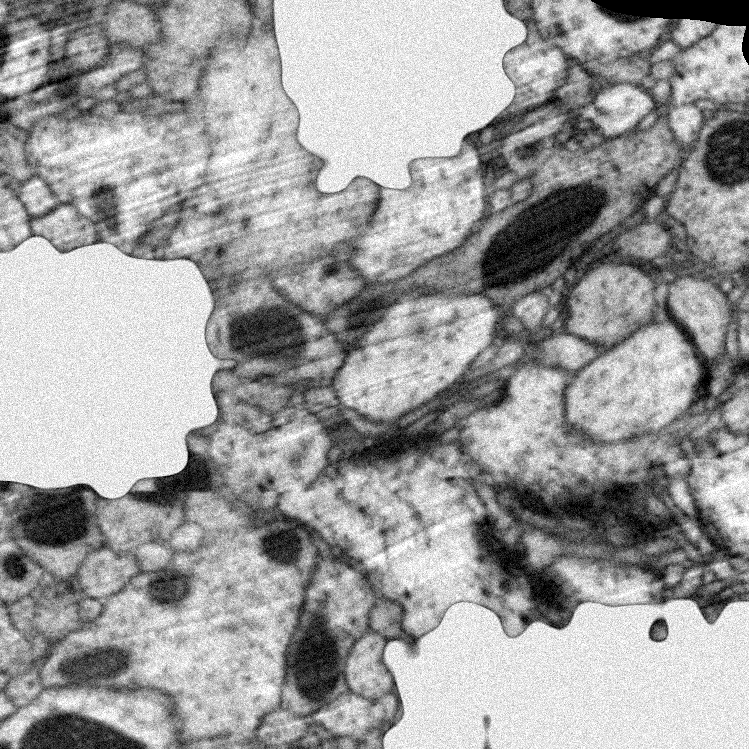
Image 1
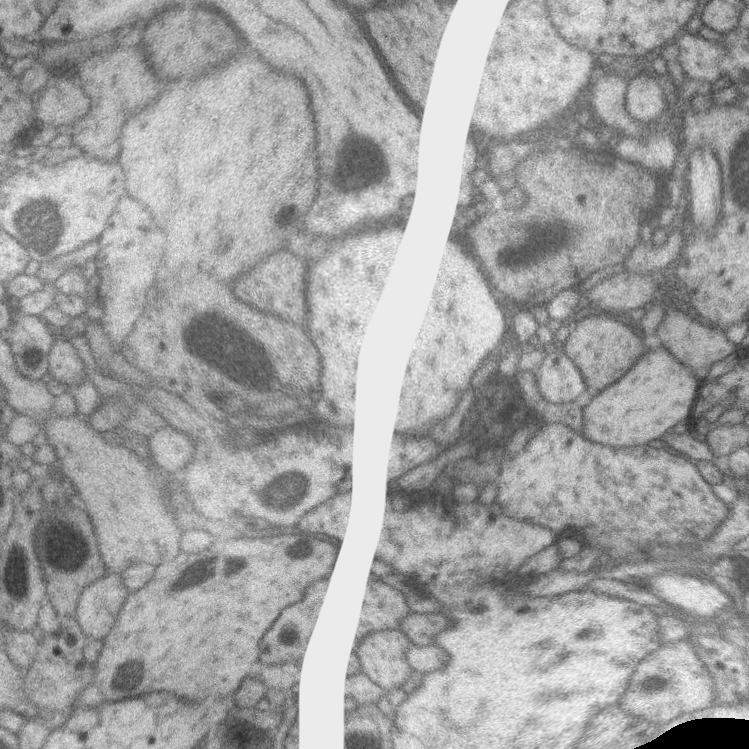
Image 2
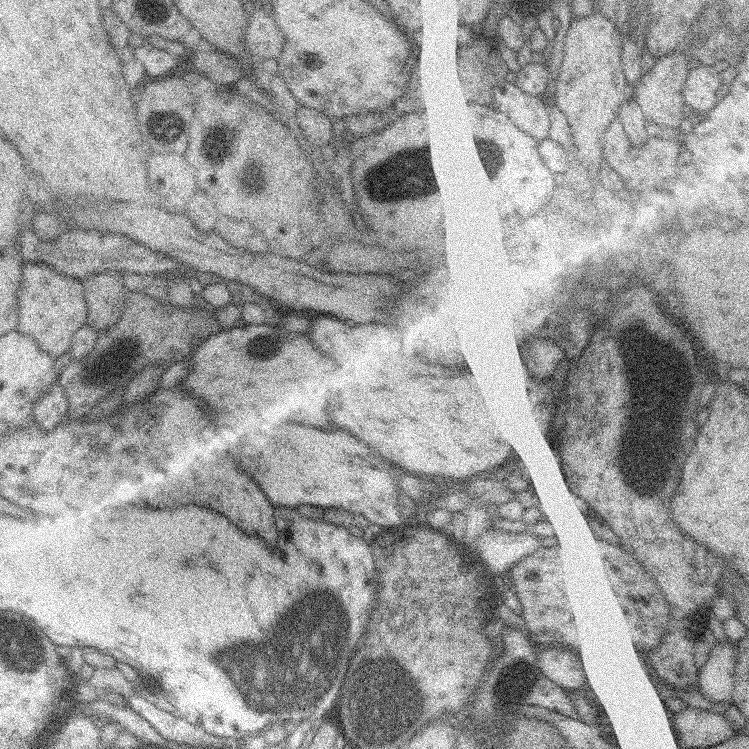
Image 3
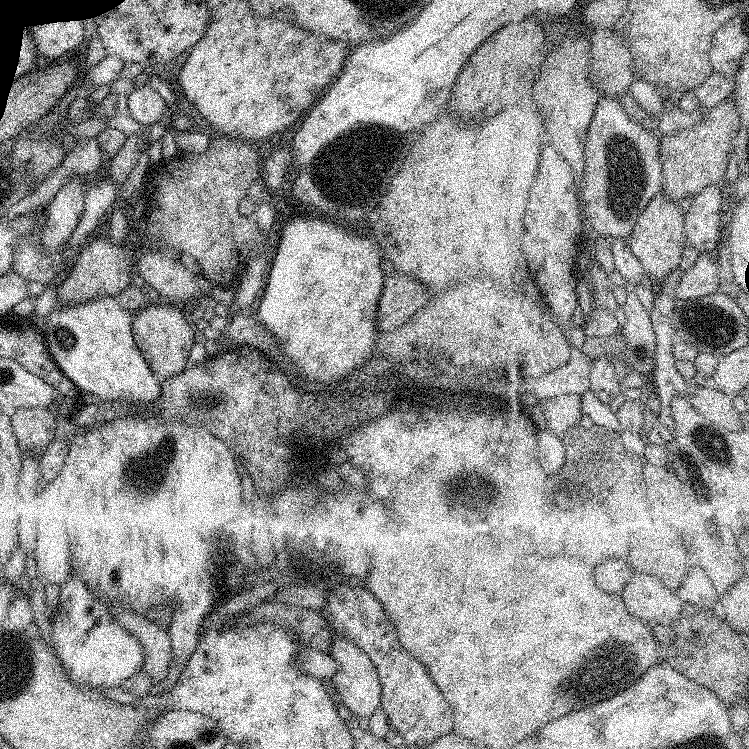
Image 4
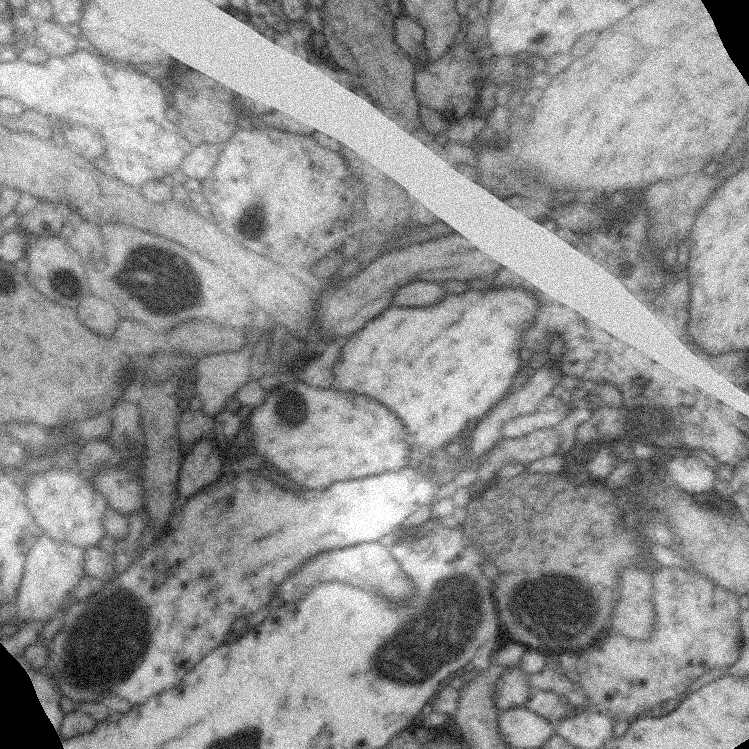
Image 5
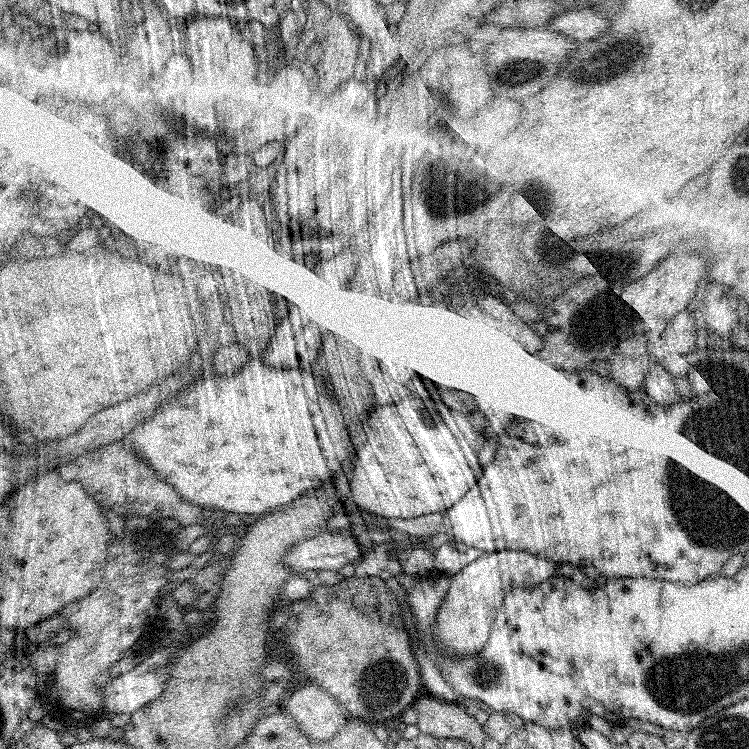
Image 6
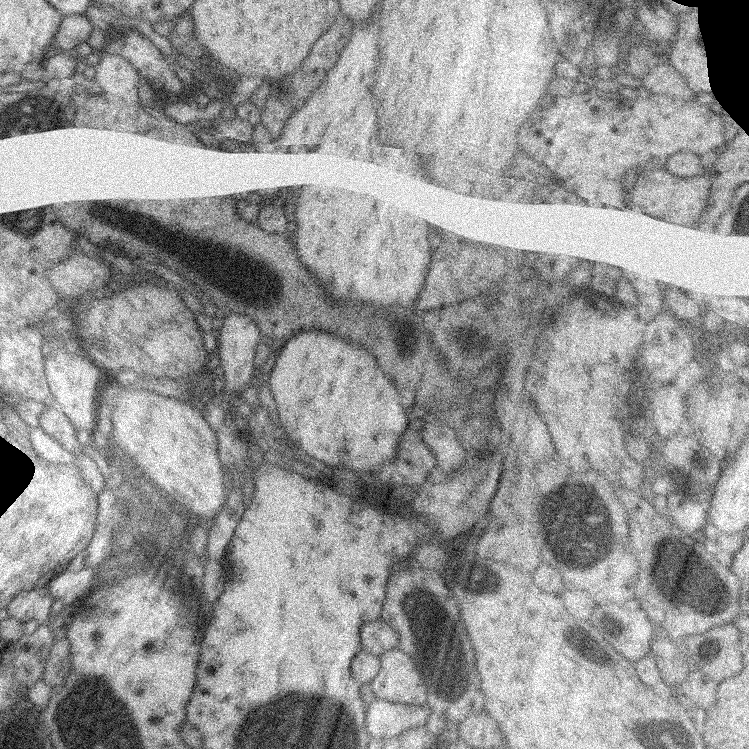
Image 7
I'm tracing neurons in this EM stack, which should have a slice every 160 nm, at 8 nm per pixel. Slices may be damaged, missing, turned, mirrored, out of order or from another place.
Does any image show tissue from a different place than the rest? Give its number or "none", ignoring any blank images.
none

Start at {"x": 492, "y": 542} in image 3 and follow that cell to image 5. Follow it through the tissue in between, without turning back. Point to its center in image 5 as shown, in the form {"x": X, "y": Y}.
{"x": 538, "y": 445}

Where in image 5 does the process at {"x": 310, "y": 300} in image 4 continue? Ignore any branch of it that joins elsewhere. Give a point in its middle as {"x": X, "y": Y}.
{"x": 316, "y": 437}

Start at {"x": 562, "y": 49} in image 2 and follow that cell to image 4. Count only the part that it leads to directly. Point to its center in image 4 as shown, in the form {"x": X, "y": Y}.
{"x": 251, "y": 78}

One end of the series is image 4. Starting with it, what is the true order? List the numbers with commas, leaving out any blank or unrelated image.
4, 2, 1, 7, 6, 5, 3

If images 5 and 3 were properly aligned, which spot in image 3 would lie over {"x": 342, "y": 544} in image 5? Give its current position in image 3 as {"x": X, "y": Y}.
{"x": 239, "y": 486}

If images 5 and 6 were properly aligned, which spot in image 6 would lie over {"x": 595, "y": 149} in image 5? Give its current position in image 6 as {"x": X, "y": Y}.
{"x": 111, "y": 347}

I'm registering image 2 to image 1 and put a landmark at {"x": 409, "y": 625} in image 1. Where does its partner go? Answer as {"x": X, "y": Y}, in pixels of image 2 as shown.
{"x": 426, "y": 638}

